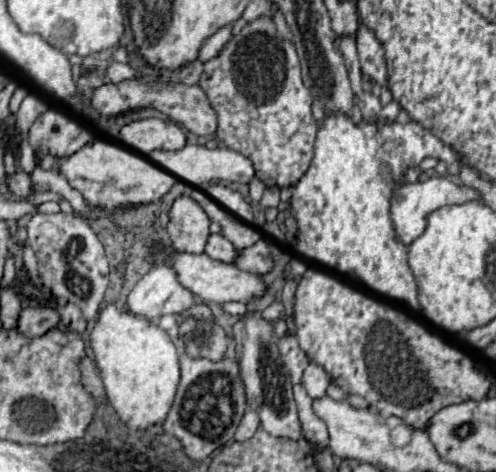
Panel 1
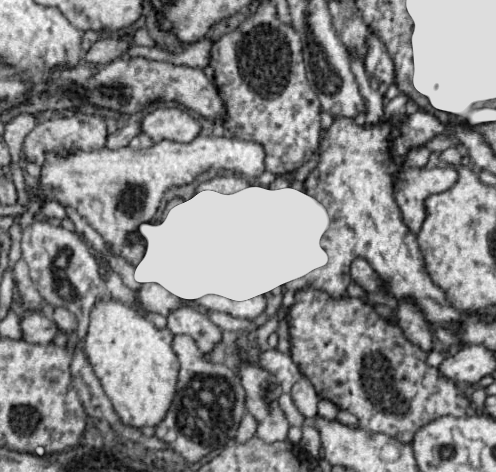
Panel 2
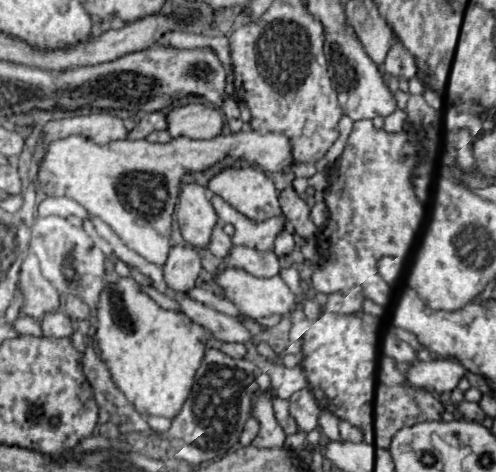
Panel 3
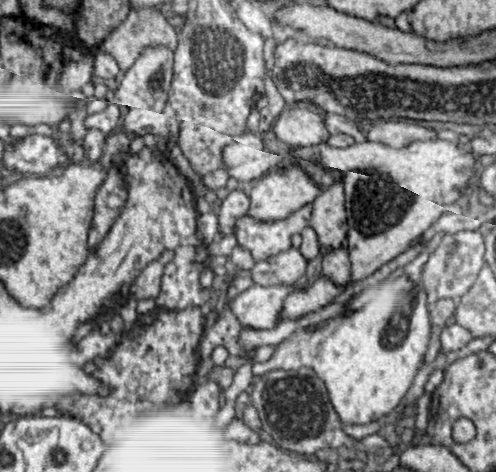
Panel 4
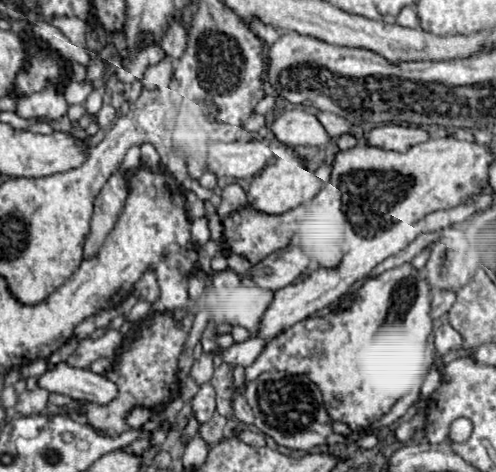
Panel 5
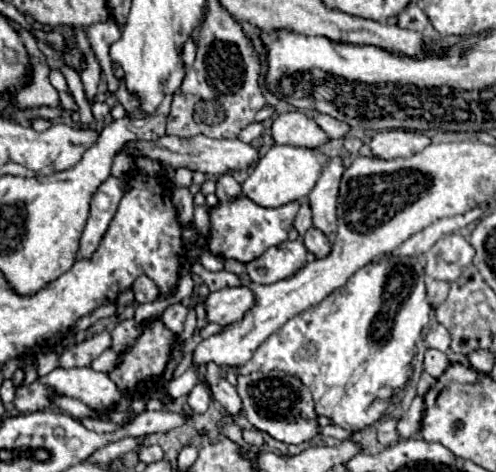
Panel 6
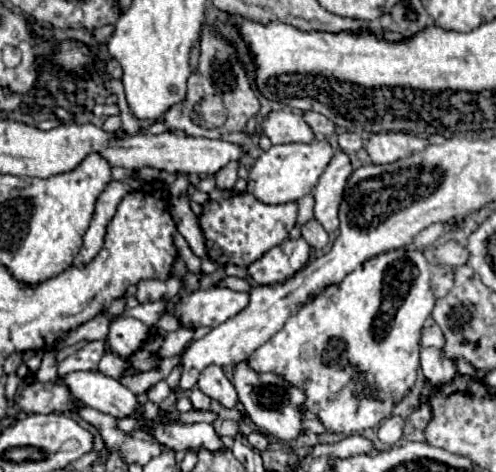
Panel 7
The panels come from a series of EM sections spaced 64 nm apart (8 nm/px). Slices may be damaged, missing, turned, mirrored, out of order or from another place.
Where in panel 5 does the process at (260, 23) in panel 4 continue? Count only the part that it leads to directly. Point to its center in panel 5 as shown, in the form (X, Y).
(269, 35)

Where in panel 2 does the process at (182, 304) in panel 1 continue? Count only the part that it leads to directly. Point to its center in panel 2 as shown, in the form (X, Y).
(160, 293)

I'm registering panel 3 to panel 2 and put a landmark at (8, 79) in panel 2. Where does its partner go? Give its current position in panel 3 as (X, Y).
(21, 72)

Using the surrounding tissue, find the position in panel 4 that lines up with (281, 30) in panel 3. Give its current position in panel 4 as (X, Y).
(221, 33)

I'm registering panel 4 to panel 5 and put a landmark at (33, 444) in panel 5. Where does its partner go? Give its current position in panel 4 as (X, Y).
(36, 444)

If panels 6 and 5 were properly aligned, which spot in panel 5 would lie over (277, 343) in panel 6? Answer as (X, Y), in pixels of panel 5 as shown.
(284, 346)

